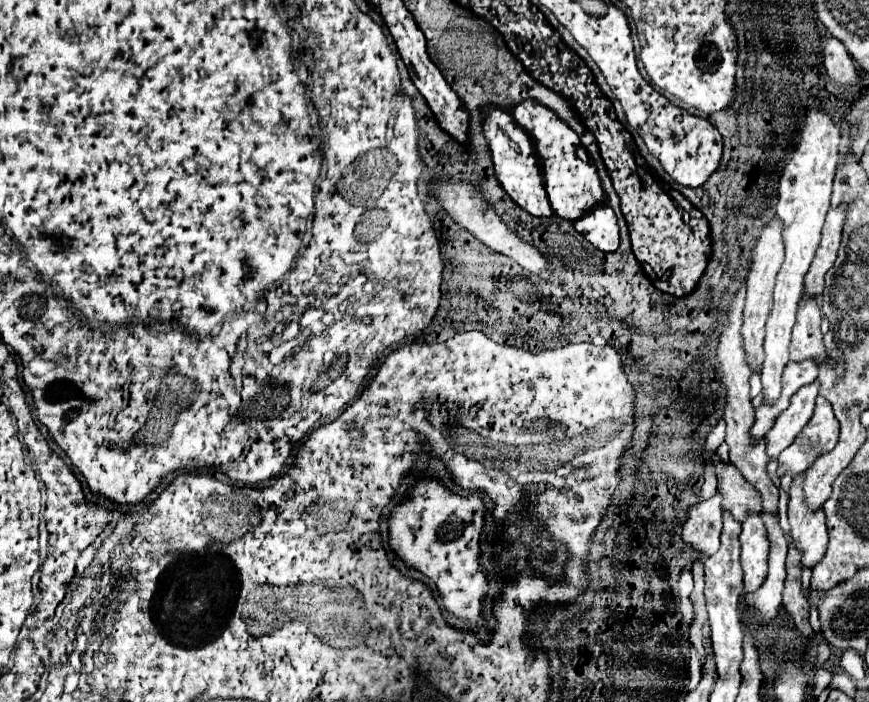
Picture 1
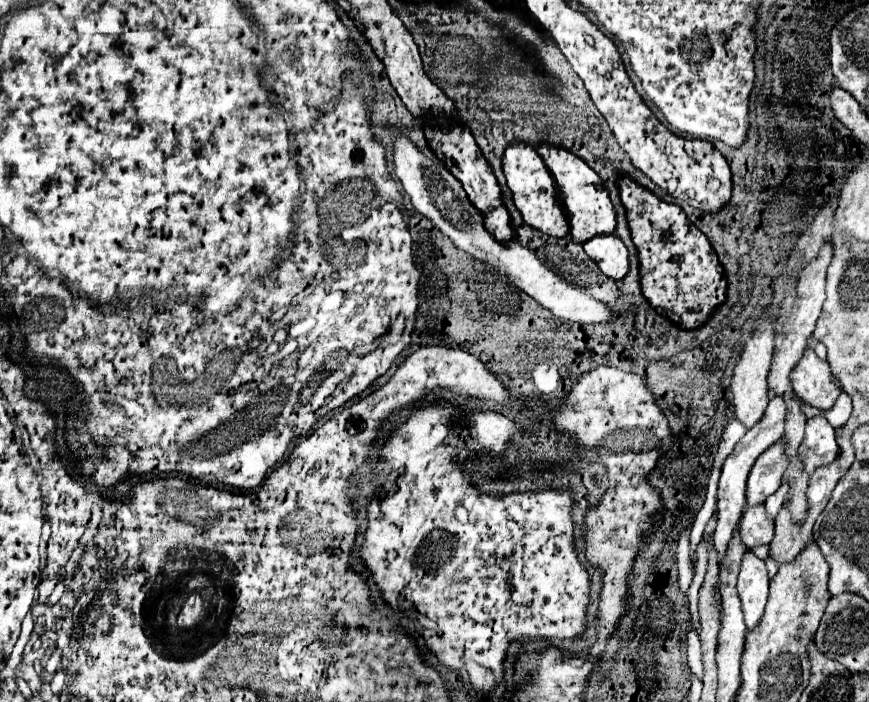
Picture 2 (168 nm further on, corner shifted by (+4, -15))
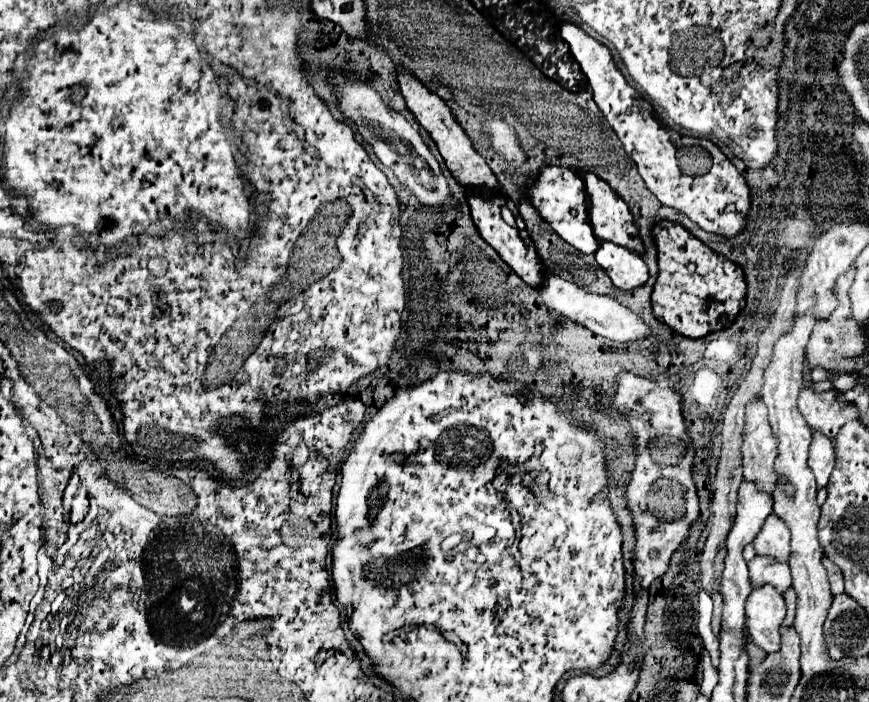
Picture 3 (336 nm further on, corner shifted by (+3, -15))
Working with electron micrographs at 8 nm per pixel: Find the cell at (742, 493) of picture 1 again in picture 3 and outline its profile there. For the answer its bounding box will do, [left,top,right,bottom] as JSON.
[753,514,791,562]

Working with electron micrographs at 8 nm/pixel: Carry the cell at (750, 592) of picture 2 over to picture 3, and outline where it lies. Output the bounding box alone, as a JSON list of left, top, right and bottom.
[747,588,785,652]

